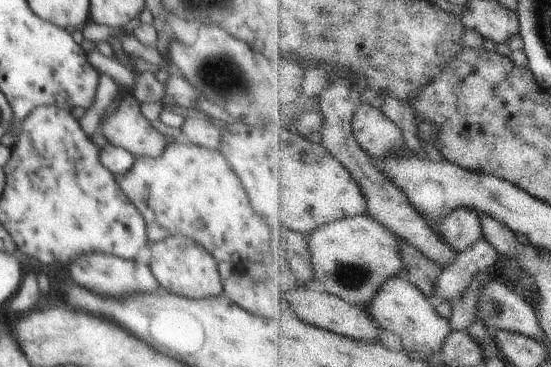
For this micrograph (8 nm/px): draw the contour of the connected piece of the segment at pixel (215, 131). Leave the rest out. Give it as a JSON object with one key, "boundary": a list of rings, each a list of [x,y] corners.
{"boundary":[[[188,117],[181,125],[183,140],[194,145],[218,150],[222,143],[222,128],[214,125],[208,119]]]}

